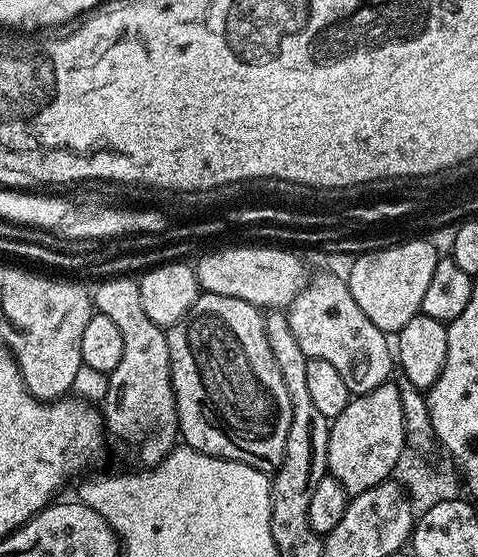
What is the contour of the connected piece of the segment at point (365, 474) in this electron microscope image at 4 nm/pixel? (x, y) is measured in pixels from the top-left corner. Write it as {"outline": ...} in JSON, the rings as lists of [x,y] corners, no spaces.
{"outline":[[[389,381],[370,393],[349,398],[346,409],[342,409],[337,419],[331,420],[328,428],[328,474],[342,481],[342,489],[346,489],[349,497],[366,493],[366,489],[374,489],[374,485],[385,482],[393,474],[398,457],[405,448],[402,397],[397,384]]]}

